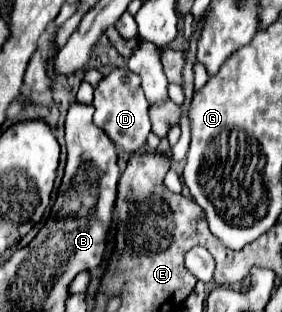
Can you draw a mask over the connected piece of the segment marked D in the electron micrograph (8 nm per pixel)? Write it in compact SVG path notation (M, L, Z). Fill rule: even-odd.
M112 69L94 89L94 121L100 129L106 131L106 135L124 151L134 153L144 147L144 141L150 133L150 119L148 119L148 101L144 97L144 91L140 87L140 77L136 73L122 69Z

